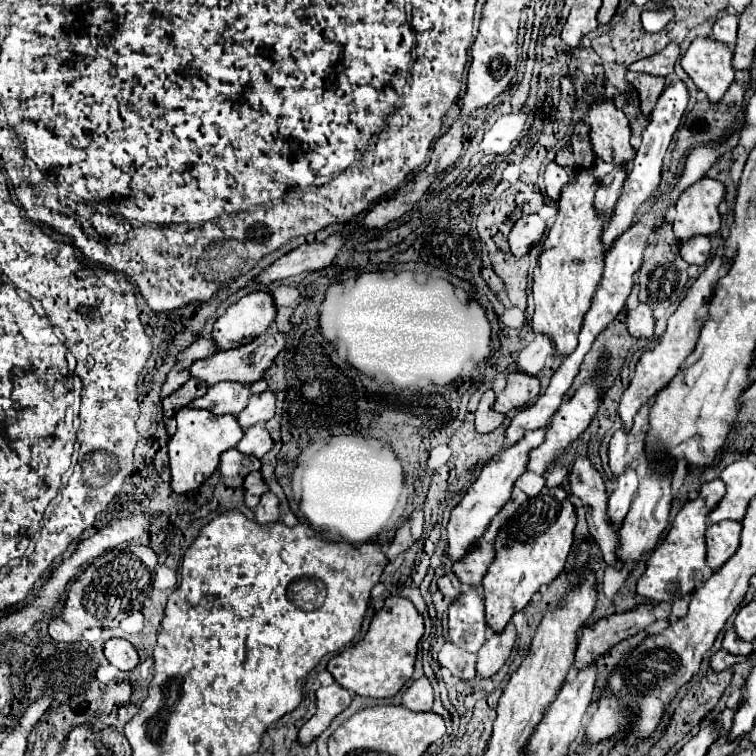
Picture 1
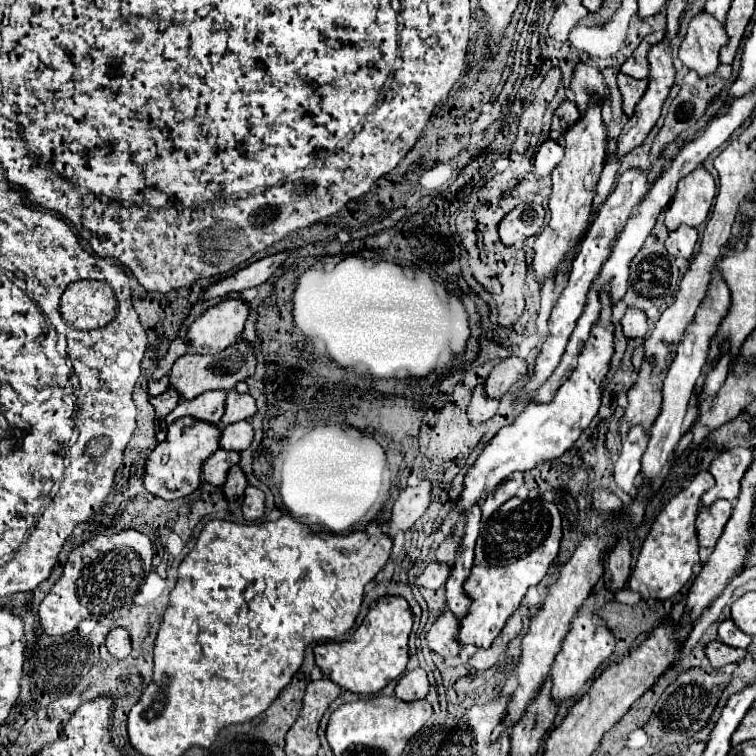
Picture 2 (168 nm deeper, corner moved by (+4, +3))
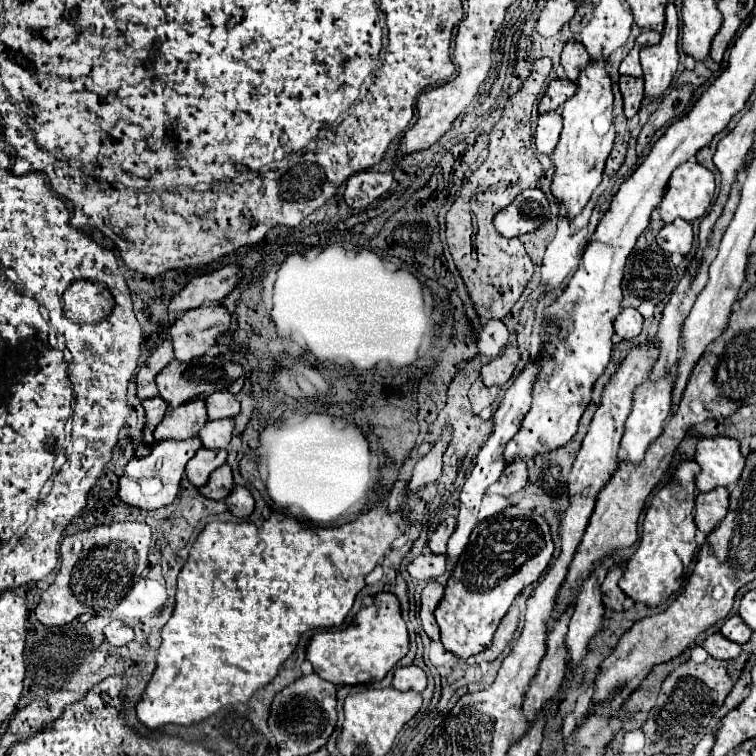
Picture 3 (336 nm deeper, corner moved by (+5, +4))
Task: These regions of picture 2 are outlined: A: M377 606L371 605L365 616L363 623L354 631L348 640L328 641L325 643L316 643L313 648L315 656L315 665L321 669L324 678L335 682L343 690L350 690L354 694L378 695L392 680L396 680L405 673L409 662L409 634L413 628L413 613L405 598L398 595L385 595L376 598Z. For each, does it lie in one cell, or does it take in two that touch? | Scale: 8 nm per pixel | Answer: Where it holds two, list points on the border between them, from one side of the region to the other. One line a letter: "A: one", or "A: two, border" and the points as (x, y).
A: one

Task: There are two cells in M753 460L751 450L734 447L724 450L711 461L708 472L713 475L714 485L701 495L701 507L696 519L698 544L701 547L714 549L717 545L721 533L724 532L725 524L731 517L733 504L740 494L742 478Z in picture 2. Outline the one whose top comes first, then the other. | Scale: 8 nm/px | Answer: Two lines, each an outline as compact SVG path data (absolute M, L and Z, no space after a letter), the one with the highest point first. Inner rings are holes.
M743 447L728 448L716 456L708 469L708 472L713 475L714 485L701 495L701 506L714 504L717 499L725 499L735 504L740 494L742 478L753 460L752 451Z
M717 499L714 504L701 506L696 519L696 531L698 544L705 548L717 545L725 524L729 521L733 510L733 504L725 499Z

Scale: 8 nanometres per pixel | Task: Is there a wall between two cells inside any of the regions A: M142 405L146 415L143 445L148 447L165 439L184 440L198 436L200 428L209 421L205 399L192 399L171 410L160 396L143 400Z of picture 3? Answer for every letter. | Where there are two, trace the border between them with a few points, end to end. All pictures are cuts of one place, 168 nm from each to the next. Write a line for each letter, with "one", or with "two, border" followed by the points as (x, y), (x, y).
A: two, border (169, 410), (153, 431), (155, 441)

